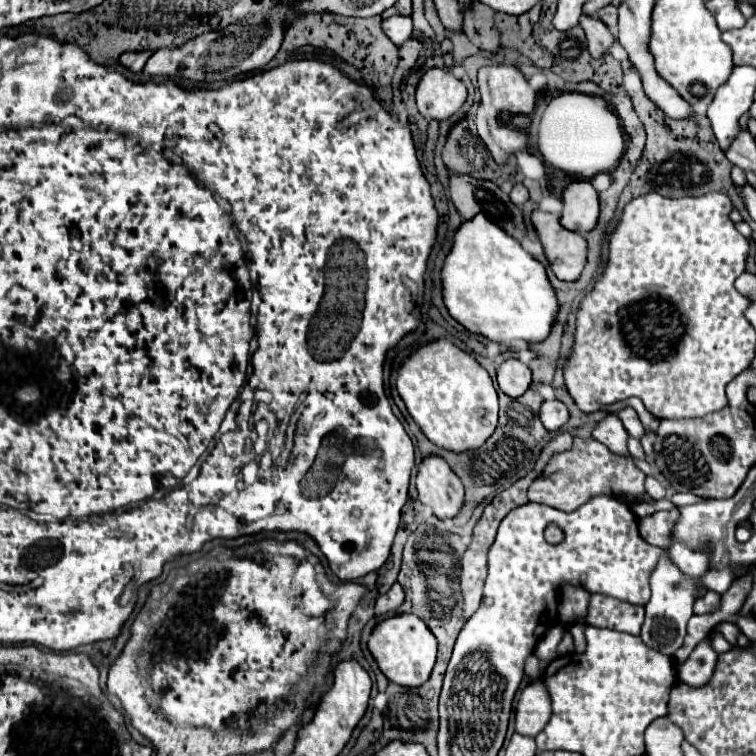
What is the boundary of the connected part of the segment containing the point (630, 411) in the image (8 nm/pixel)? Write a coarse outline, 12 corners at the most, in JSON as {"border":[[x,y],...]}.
{"border":[[622,408],[618,418],[634,438],[644,436],[644,426],[634,408]]}

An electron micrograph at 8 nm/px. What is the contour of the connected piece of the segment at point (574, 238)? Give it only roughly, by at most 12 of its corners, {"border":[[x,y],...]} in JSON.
{"border":[[558,214],[538,216],[538,238],[558,280],[586,264],[584,236]]}

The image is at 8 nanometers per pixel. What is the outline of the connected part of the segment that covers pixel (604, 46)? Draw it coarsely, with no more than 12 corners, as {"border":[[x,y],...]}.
{"border":[[580,16],[588,50],[604,56],[614,44],[612,32],[598,16]]}

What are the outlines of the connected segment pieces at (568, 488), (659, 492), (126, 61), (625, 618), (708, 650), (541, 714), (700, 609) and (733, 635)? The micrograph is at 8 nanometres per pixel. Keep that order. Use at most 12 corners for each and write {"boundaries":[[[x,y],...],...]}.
{"boundaries":[[[574,438],[530,484],[530,502],[566,512],[592,496],[644,492],[632,458]],[[646,478],[646,494],[652,500],[666,498],[666,490],[656,478]],[[126,52],[120,62],[132,72],[144,68],[154,52]],[[590,596],[588,626],[638,636],[644,606]],[[712,632],[678,666],[680,682],[700,688],[712,678],[718,654]],[[538,680],[522,690],[515,732],[540,732],[550,718],[548,692]],[[706,592],[694,604],[694,614],[712,612],[718,606],[718,596]],[[718,624],[712,632],[722,634],[728,642],[736,642],[740,630],[734,624]]]}

